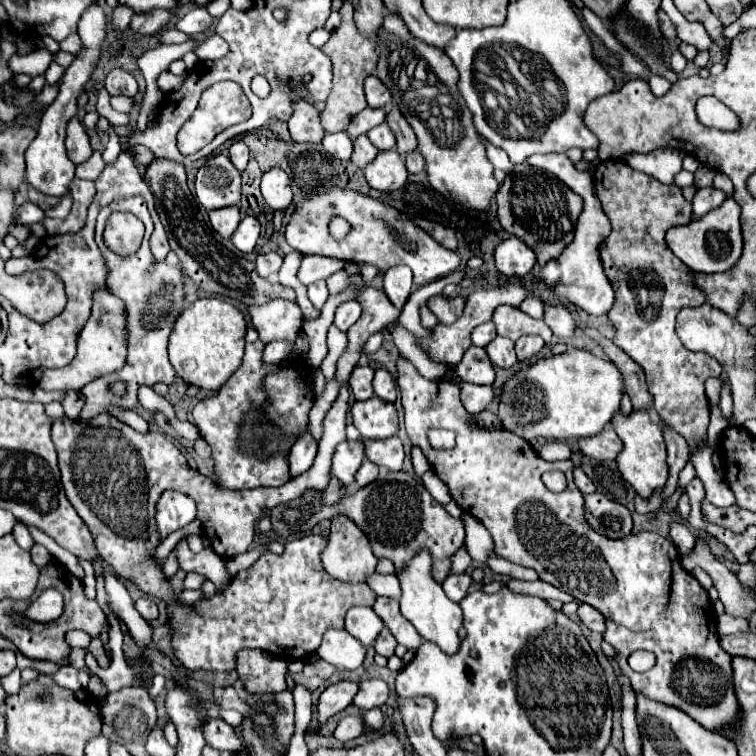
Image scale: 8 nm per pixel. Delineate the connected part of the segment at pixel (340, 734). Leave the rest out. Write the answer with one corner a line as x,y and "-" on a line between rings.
348,715
348,717
344,717
338,723
336,731
334,731
334,737
338,741
342,741
342,743
352,741
352,739
356,739
360,735
362,735
362,717
360,715

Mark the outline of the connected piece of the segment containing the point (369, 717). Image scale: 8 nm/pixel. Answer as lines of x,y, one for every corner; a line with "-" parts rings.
378,707
372,709
372,711
364,711
364,721
368,721
368,725
372,725
374,729
384,727
384,715
382,715
382,711

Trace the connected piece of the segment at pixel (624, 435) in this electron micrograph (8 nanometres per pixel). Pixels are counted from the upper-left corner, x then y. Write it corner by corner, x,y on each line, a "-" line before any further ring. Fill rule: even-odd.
632,409
630,415
624,415
622,411
618,411
612,417
612,427
614,427
614,431
618,433
618,437
624,443
620,455
616,457
618,471
636,489
638,495
650,497
650,493
654,489
664,487
666,477
668,477
666,445
664,445
664,437
662,437
662,425
658,425
650,417
650,411
648,409

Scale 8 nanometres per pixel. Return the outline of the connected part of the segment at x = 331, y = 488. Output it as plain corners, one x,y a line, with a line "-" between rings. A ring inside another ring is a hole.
330,475
330,485
328,485
326,491
322,493
324,503
326,503
326,505
332,505
332,503
336,503
340,497
344,497
344,495
346,495
346,489
344,489
338,481
334,481
334,477

